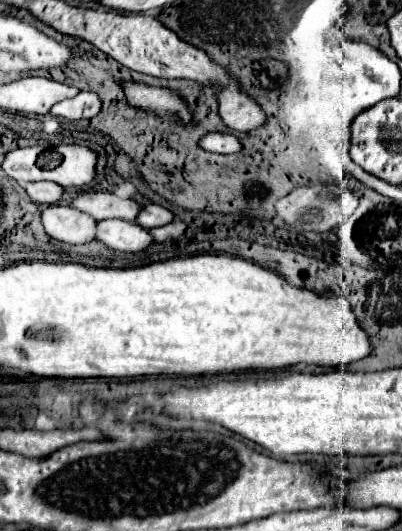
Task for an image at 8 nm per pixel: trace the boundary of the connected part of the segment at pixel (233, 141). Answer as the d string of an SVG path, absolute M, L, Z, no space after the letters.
M208 132L198 140L198 146L202 146L208 152L218 152L218 154L232 154L240 152L242 144L236 136L232 134L222 134L222 132Z

